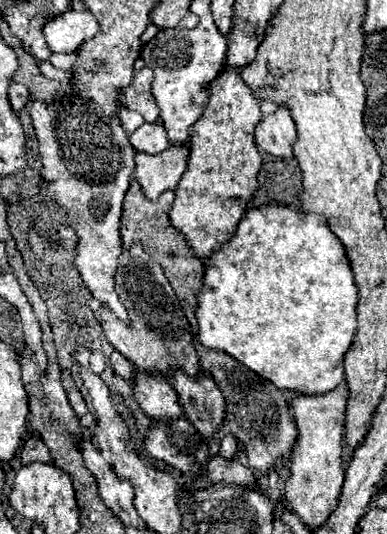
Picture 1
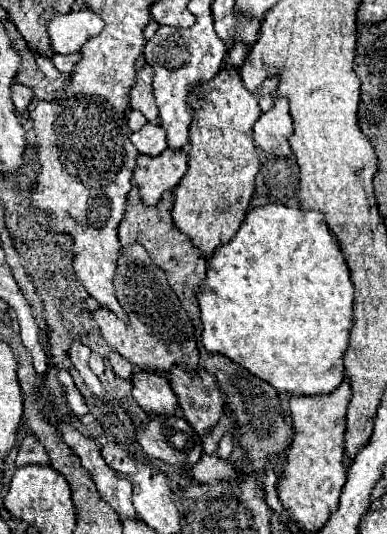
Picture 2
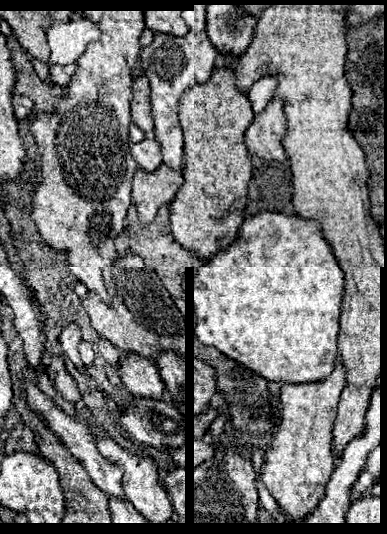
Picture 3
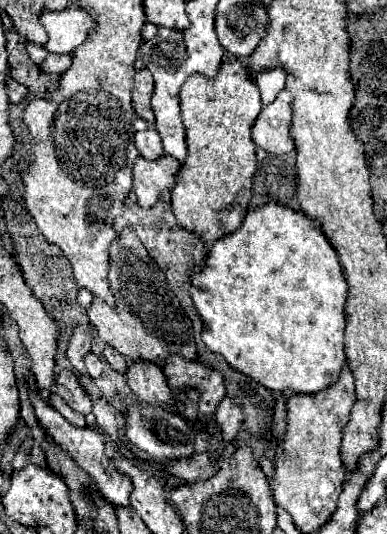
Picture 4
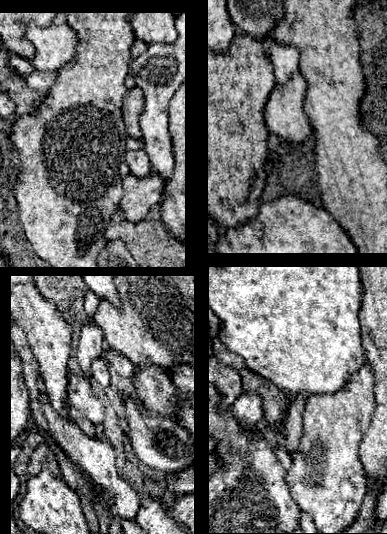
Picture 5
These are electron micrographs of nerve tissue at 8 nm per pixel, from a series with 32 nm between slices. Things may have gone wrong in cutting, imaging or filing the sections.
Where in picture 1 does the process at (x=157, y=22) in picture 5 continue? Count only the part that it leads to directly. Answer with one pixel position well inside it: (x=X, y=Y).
(x=173, y=12)

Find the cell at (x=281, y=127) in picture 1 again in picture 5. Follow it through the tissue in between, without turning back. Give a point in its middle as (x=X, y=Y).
(x=284, y=116)

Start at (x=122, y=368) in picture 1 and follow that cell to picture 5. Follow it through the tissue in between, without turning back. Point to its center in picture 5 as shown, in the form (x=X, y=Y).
(x=123, y=366)

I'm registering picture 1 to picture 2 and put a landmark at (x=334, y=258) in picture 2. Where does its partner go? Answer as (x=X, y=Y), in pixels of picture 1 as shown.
(x=335, y=261)

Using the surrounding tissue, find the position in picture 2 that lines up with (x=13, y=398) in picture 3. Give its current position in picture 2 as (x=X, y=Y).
(x=22, y=412)

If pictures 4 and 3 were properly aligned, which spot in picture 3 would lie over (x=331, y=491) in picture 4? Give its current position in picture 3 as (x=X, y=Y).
(x=319, y=479)

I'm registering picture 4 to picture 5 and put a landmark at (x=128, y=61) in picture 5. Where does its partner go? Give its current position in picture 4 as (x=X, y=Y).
(x=137, y=44)

